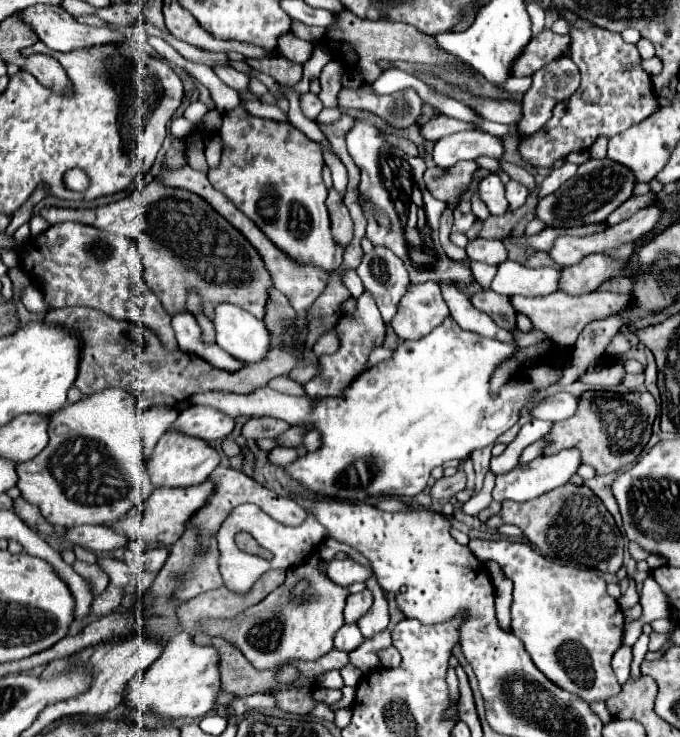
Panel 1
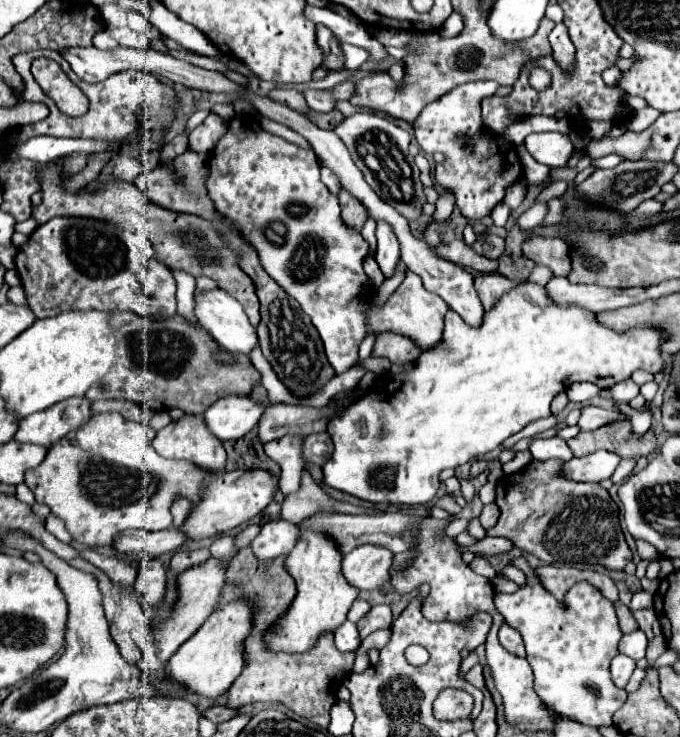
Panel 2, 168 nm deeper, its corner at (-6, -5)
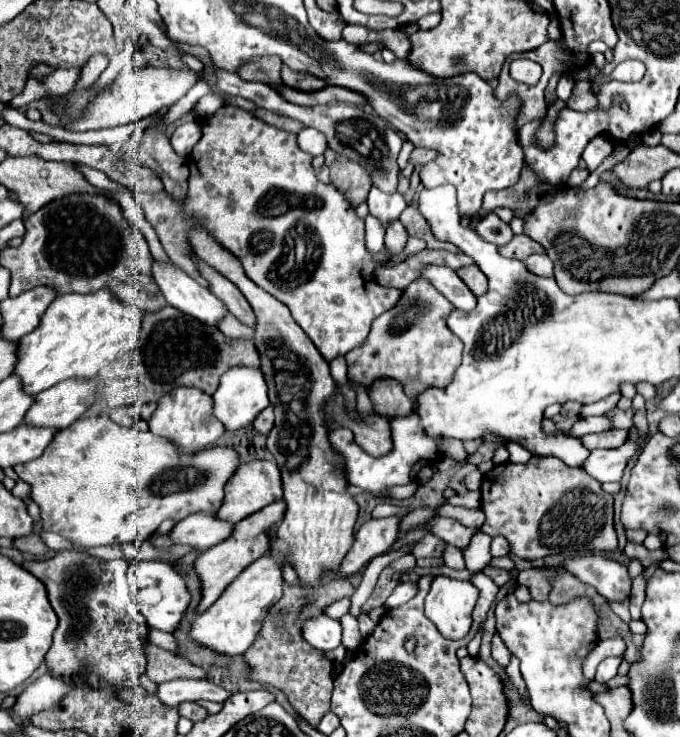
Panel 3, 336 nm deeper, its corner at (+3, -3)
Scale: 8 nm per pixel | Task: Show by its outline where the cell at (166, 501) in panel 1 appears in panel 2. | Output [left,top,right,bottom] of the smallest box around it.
[180,469,278,541]

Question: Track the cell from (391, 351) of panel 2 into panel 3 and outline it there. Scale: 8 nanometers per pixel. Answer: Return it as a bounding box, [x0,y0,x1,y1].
[345,279,463,401]

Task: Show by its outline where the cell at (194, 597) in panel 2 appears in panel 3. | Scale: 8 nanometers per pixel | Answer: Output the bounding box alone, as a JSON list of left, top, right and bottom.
[193,501,285,615]

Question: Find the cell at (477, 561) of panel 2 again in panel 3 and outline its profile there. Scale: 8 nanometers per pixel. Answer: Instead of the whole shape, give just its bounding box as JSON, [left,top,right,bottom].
[443,545,465,569]

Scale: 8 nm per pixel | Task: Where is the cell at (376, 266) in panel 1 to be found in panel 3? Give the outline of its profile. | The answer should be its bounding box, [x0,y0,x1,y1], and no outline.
[367,187,407,229]

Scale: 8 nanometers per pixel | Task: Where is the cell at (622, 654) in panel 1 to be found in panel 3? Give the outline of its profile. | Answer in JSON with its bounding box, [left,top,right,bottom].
[595,657,621,683]

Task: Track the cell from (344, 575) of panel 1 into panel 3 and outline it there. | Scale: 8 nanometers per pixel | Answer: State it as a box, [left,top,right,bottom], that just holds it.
[343,517,397,573]

